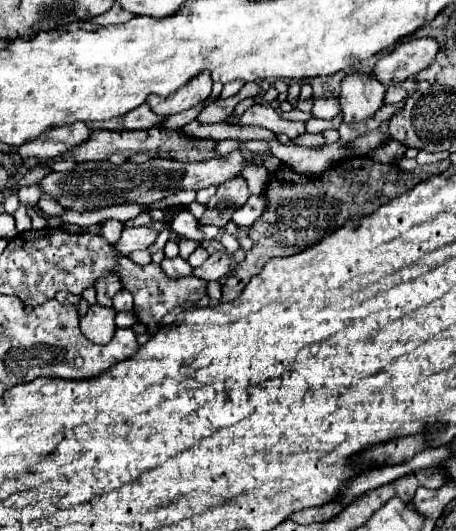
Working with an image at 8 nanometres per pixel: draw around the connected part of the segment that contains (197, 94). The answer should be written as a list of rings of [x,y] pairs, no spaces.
[[[202,71],[200,75],[190,79],[186,85],[182,85],[178,91],[170,93],[168,97],[150,95],[148,105],[158,115],[174,115],[174,113],[194,107],[200,101],[206,101],[210,93],[212,93],[212,79],[206,71]]]

